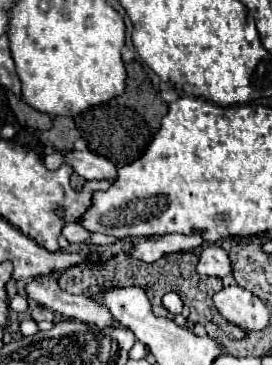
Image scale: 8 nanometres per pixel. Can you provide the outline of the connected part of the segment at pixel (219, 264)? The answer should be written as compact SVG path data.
M214 242L214 244L206 244L202 248L196 270L198 270L198 274L226 278L232 272L232 262L228 260L228 254L220 246L220 242Z

